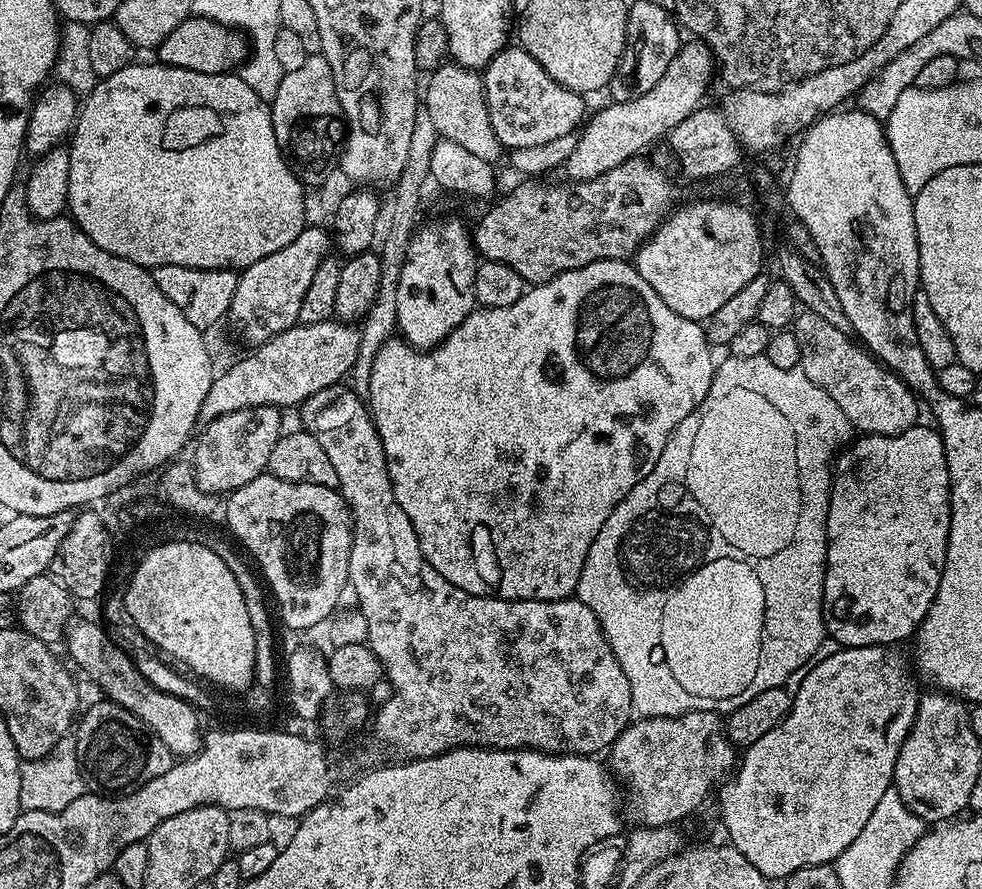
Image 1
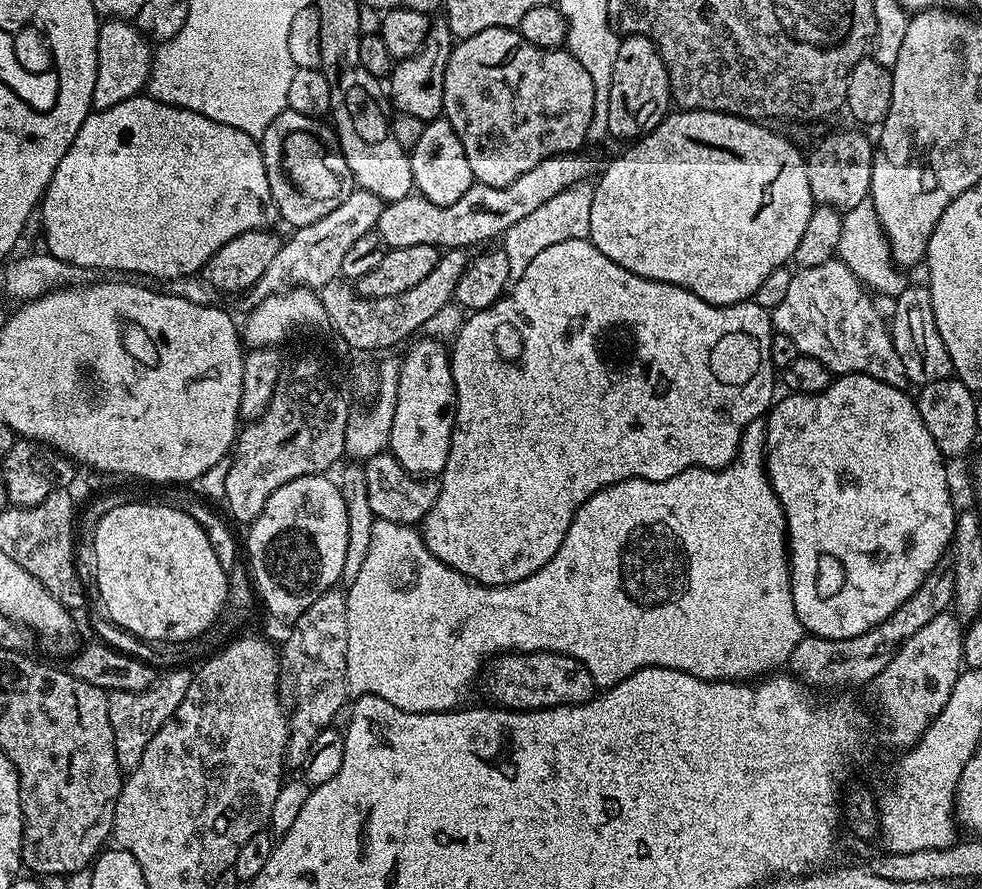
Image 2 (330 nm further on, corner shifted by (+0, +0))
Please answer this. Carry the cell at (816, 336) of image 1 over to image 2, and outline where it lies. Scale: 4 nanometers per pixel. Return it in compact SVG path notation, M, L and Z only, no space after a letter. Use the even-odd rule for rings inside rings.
M833 258L822 266L800 268L793 275L786 298L782 298L778 307L771 309L772 327L777 333L789 337L803 355L824 364L832 374L869 376L895 388L907 389L910 381L902 366L902 358L898 358L889 325L885 317L884 320L880 317L880 312L872 305L871 299L873 297L866 291L860 279L844 265L844 261Z

